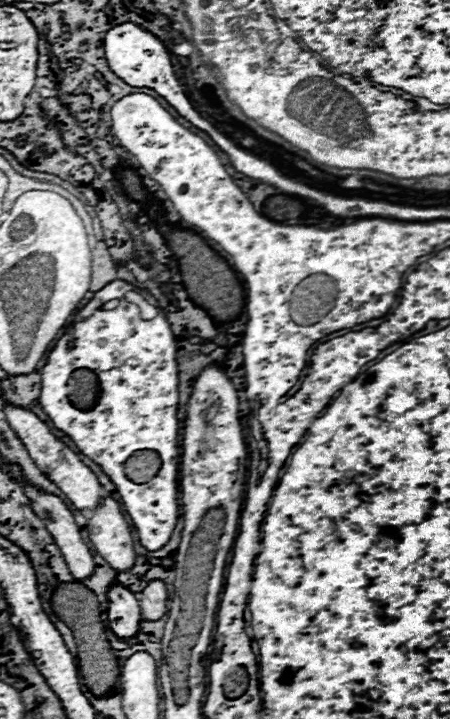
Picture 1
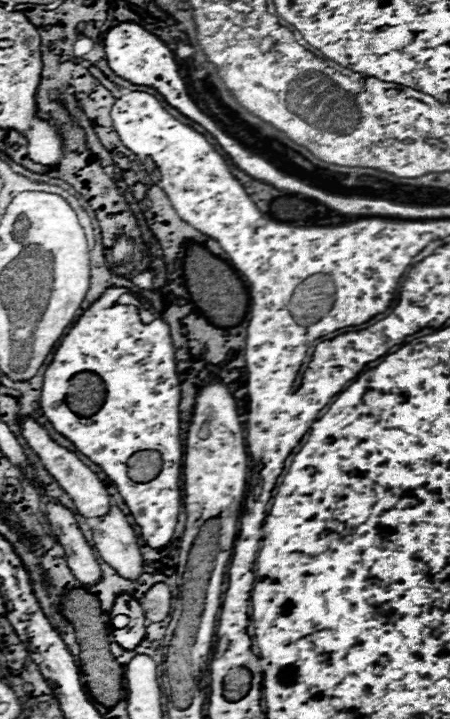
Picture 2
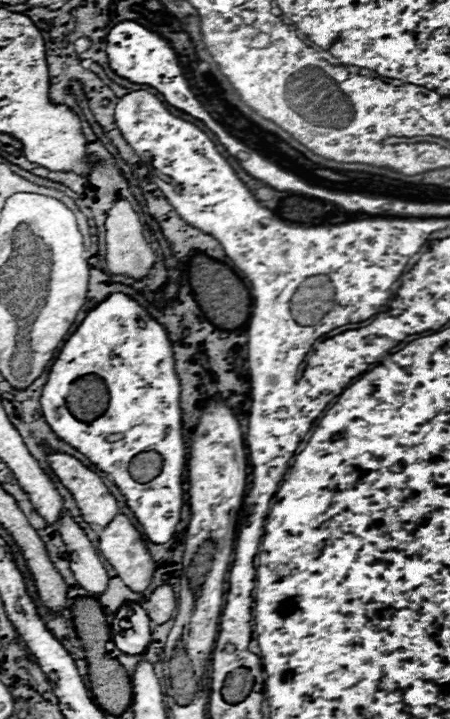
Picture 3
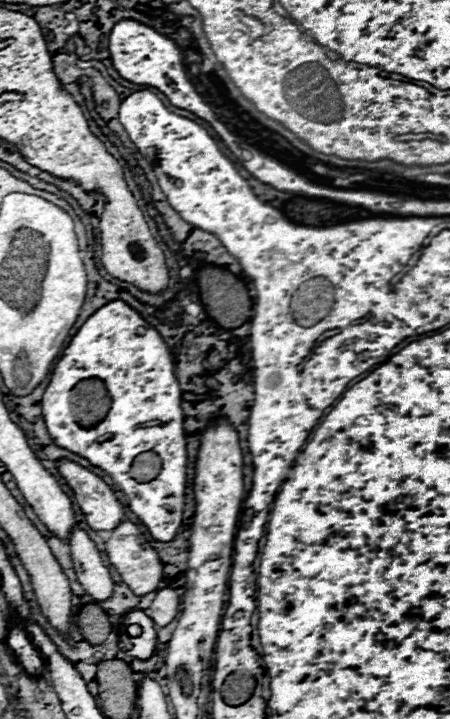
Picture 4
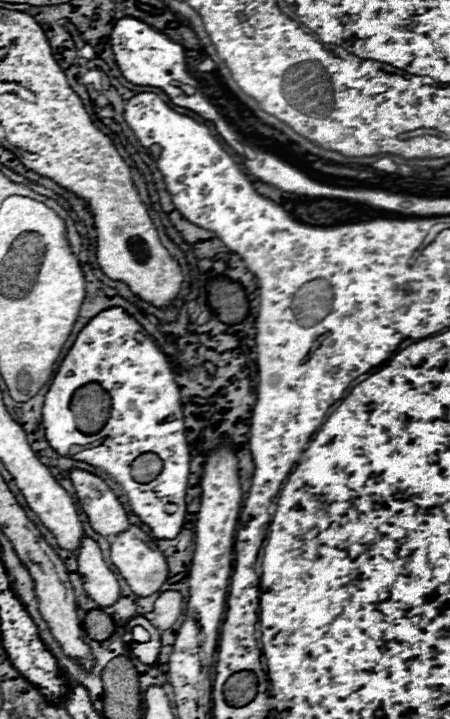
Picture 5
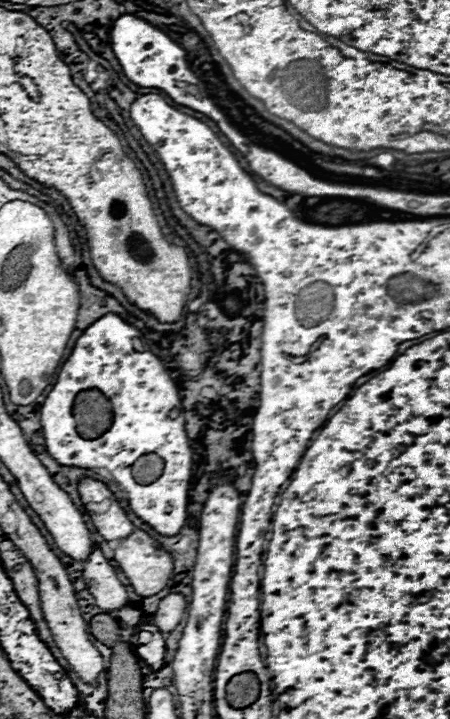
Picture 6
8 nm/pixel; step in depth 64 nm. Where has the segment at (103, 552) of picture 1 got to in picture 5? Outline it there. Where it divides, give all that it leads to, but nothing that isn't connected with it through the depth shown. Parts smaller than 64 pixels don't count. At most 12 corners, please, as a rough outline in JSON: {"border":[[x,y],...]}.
{"border":[[138,526],[116,534],[112,564],[134,594],[168,580],[168,562]]}

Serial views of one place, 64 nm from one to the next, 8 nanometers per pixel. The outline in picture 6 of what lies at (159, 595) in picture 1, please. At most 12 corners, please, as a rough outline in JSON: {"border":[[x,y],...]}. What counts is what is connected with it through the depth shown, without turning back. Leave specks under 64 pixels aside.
{"border":[[182,594],[160,600],[152,624],[172,632],[188,604]]}

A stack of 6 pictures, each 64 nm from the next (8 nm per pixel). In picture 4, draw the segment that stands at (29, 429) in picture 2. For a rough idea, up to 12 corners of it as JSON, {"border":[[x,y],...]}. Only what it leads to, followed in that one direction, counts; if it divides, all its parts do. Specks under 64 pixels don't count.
{"border":[[68,460],[56,466],[90,528],[110,532],[126,518],[100,476]]}

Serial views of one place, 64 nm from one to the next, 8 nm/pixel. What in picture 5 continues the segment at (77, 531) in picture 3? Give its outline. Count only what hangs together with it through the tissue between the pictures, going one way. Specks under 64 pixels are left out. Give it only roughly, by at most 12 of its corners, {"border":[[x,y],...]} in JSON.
{"border":[[82,540],[78,572],[98,606],[116,604],[120,584],[98,544]]}

